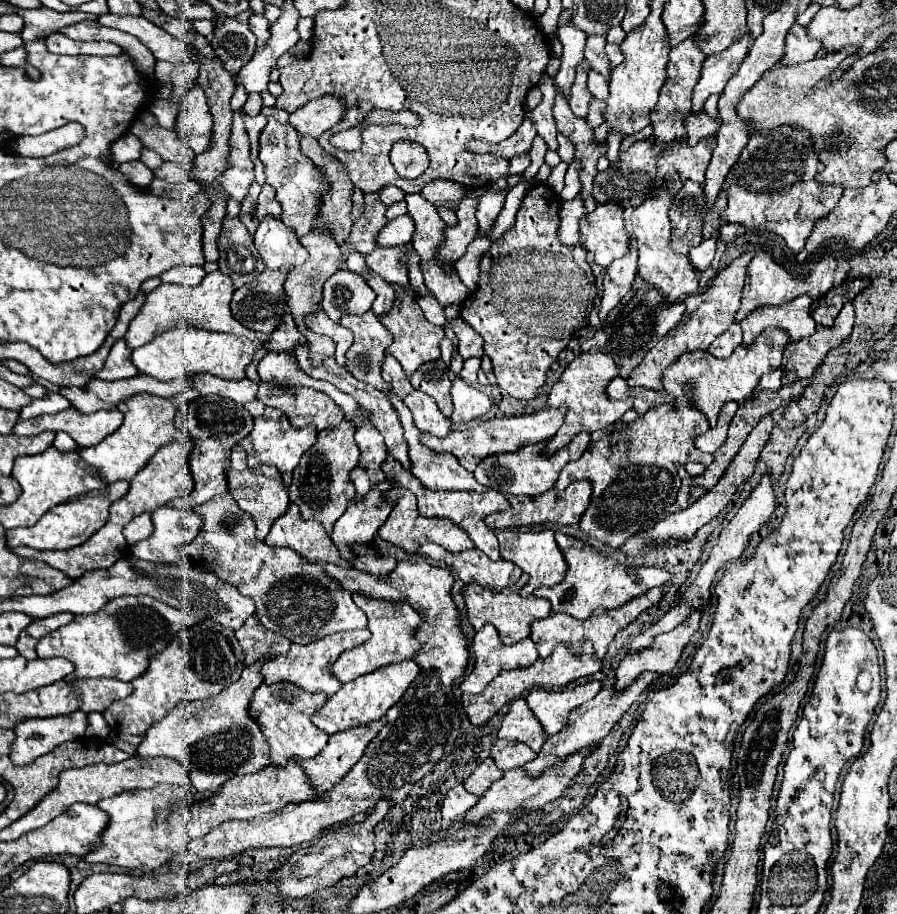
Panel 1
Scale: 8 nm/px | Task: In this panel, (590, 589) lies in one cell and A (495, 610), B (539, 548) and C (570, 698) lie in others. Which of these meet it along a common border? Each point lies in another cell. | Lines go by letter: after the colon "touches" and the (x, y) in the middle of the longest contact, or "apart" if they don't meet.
A: touches (545, 598)
B: touches (566, 566)
C: apart

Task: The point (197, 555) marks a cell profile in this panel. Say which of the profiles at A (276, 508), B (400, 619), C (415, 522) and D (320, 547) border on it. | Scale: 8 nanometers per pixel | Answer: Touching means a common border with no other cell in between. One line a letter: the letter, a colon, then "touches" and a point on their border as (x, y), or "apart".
A: touches (247, 514)
B: touches (360, 610)
C: apart
D: touches (289, 548)

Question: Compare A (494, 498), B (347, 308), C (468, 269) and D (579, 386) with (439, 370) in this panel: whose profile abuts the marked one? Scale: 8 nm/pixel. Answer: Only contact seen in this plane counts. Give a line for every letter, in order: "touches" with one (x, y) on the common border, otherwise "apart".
A: apart
B: apart
C: apart
D: apart

